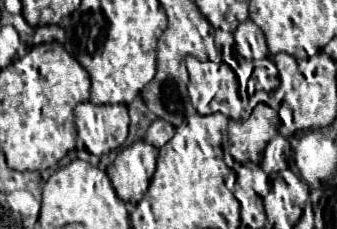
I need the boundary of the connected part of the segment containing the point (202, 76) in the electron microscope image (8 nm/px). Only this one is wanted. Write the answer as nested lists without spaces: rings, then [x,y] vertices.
[[[188,57],[186,65],[190,73],[190,83],[196,87],[188,89],[190,101],[200,115],[210,115],[210,101],[220,85],[218,65],[212,61],[200,61],[196,57]]]

